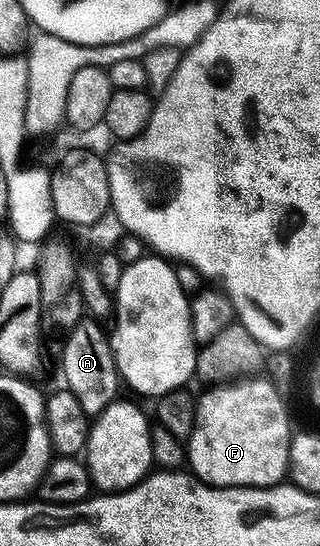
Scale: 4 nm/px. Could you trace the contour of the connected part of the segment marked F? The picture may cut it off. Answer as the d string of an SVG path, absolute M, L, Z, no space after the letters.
M240 379L235 383L219 384L207 388L206 394L197 398L195 427L188 438L188 469L206 485L219 489L264 489L279 484L287 476L290 467L290 413L270 381Z

